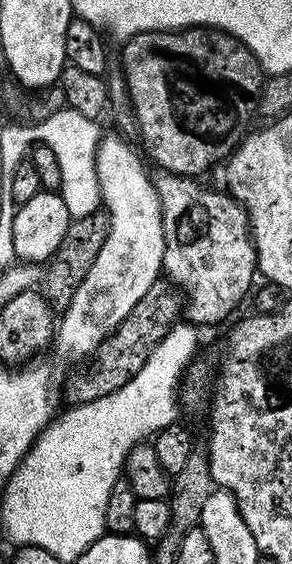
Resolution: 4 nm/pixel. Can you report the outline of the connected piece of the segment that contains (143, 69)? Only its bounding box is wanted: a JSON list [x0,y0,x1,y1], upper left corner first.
[120,27,264,177]

